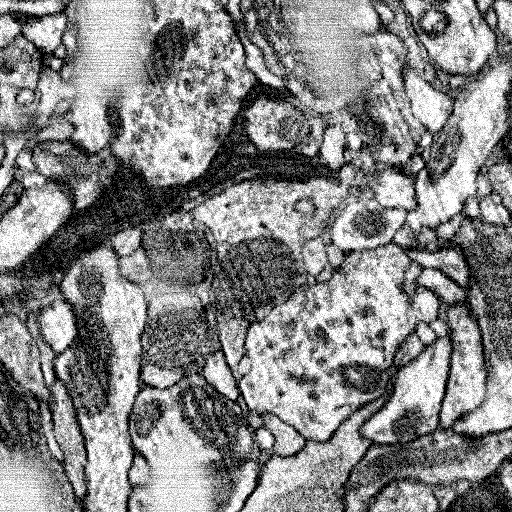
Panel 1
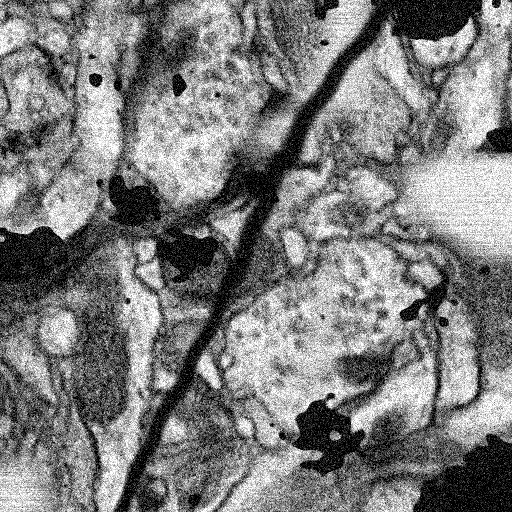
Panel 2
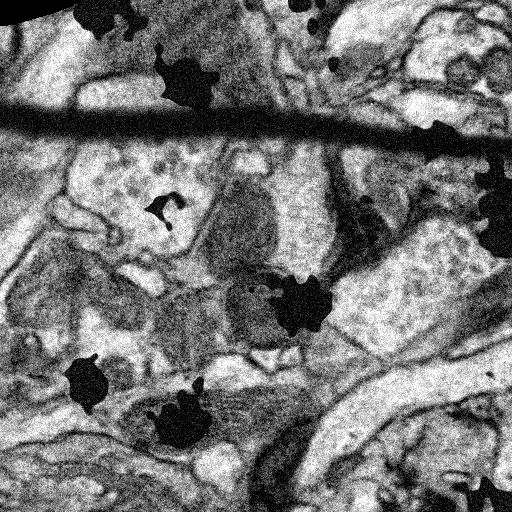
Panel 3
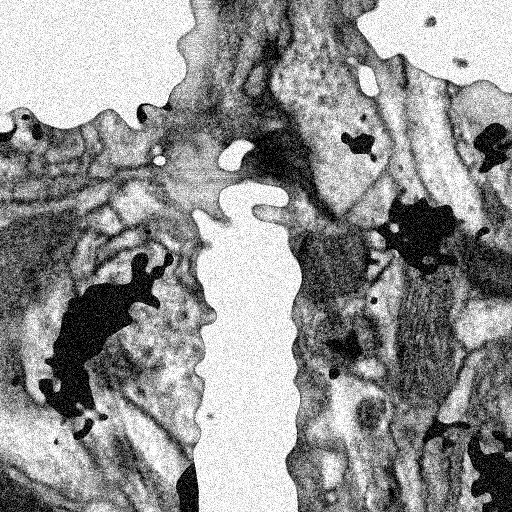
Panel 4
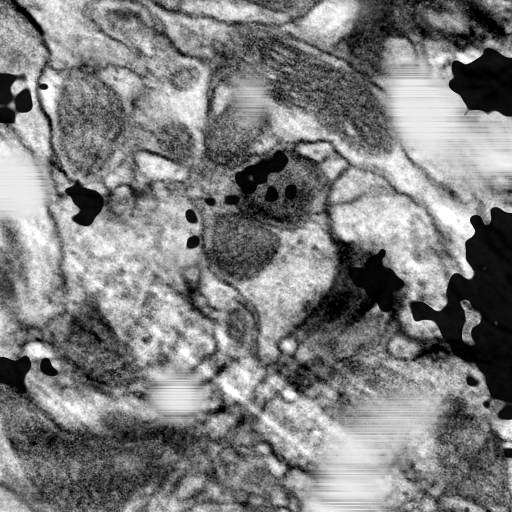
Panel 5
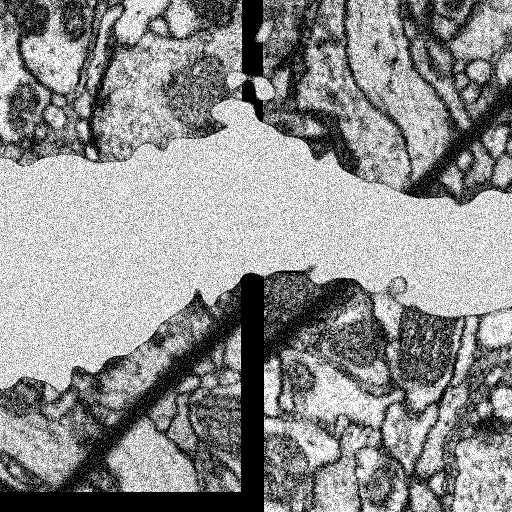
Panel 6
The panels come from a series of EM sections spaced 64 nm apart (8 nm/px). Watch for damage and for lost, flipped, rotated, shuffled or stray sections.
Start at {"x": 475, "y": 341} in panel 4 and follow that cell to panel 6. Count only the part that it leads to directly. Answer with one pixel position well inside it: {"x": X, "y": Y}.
{"x": 508, "y": 320}

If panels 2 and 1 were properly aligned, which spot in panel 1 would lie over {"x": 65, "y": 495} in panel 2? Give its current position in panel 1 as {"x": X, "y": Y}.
{"x": 58, "y": 491}

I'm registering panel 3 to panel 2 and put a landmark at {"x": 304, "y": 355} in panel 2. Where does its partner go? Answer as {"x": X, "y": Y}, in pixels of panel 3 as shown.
{"x": 146, "y": 165}

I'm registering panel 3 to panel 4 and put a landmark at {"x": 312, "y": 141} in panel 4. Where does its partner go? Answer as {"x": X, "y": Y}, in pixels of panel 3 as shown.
{"x": 381, "y": 270}

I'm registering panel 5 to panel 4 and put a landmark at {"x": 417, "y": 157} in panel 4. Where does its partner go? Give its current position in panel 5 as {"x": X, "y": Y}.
{"x": 424, "y": 172}

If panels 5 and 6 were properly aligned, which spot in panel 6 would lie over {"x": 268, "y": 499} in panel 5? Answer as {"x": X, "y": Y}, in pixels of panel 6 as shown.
{"x": 48, "y": 121}

